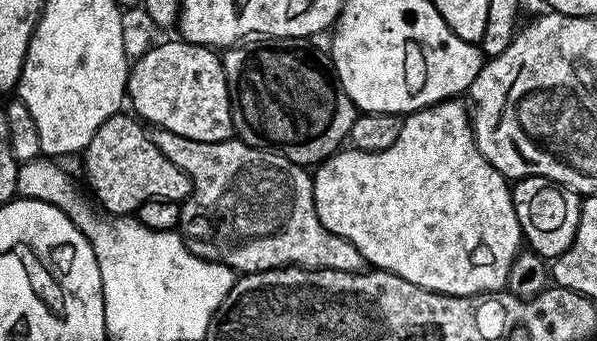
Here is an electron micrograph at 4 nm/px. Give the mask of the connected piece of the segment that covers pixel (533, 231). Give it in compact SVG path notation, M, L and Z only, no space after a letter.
M521 177L511 186L512 202L527 248L545 259L561 257L574 243L580 218L581 194L545 177Z

